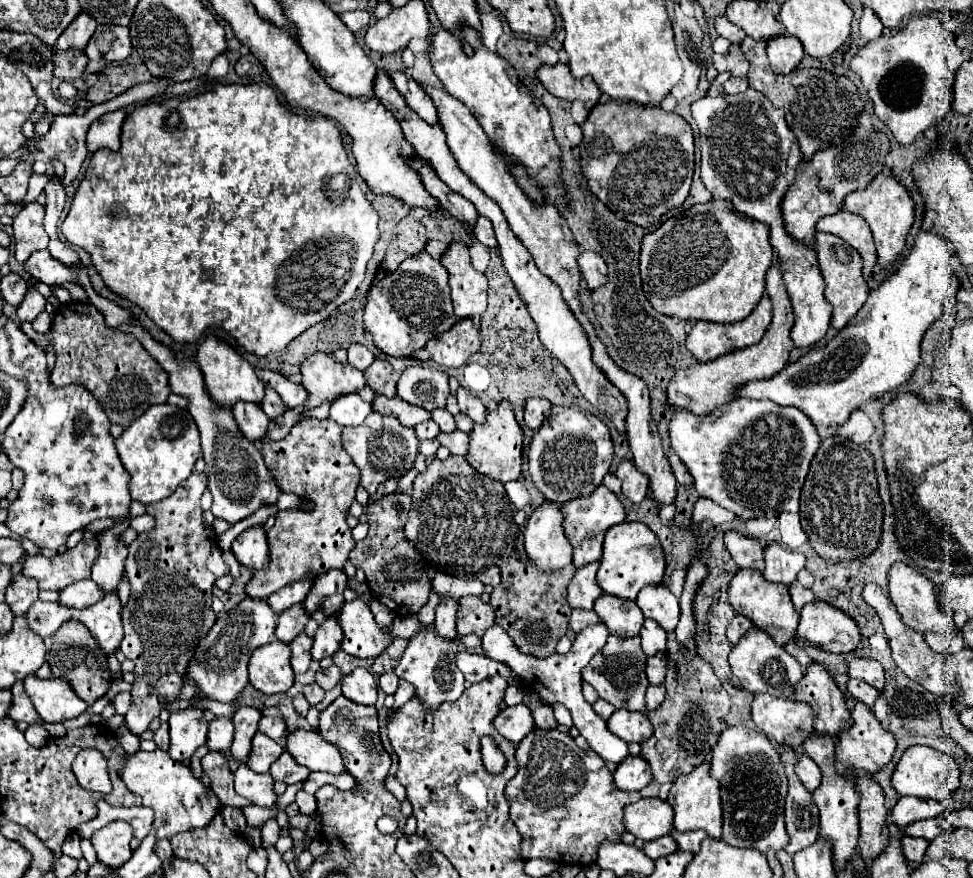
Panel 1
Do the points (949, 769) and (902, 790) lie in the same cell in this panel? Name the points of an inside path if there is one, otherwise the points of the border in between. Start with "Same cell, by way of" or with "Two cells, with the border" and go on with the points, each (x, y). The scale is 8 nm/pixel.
Same cell, by way of (938, 767)

